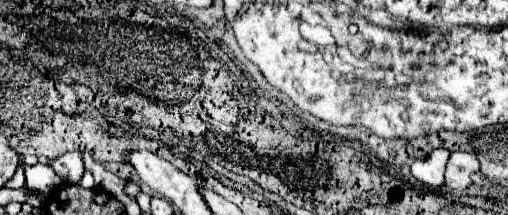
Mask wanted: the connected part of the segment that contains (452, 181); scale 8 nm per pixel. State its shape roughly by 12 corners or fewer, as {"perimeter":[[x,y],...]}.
{"perimeter":[[452,152],[446,186],[466,190],[480,170],[474,154]]}

